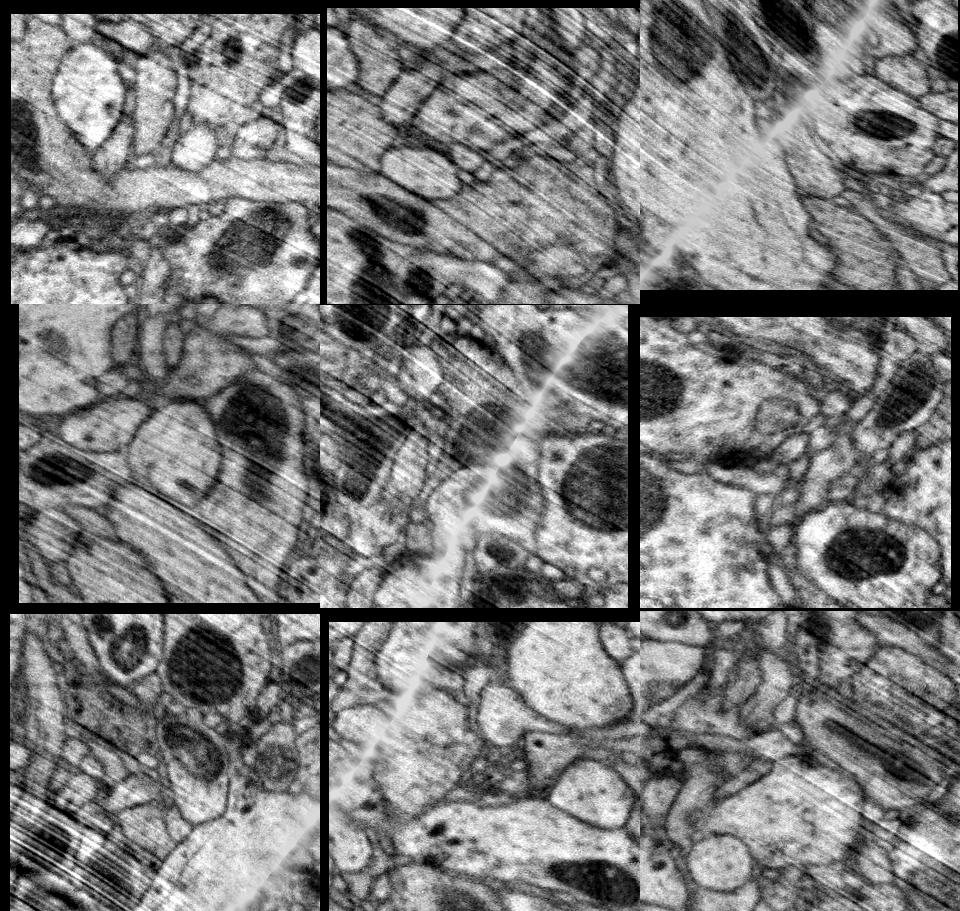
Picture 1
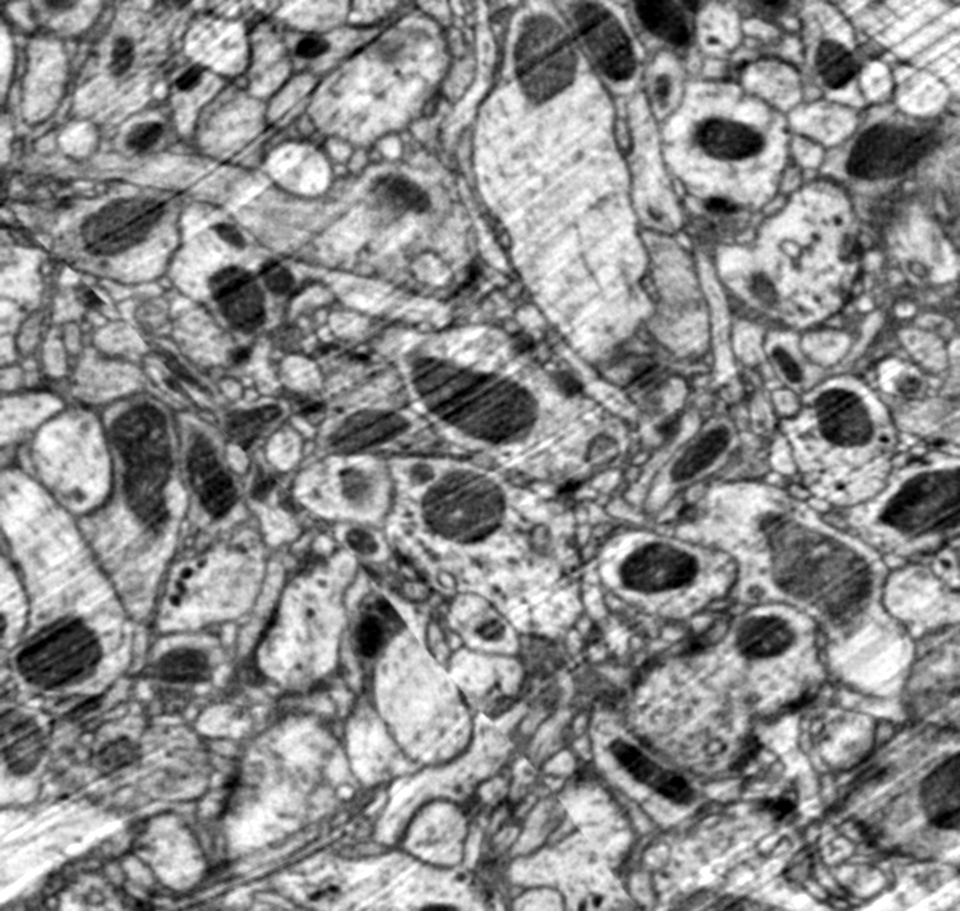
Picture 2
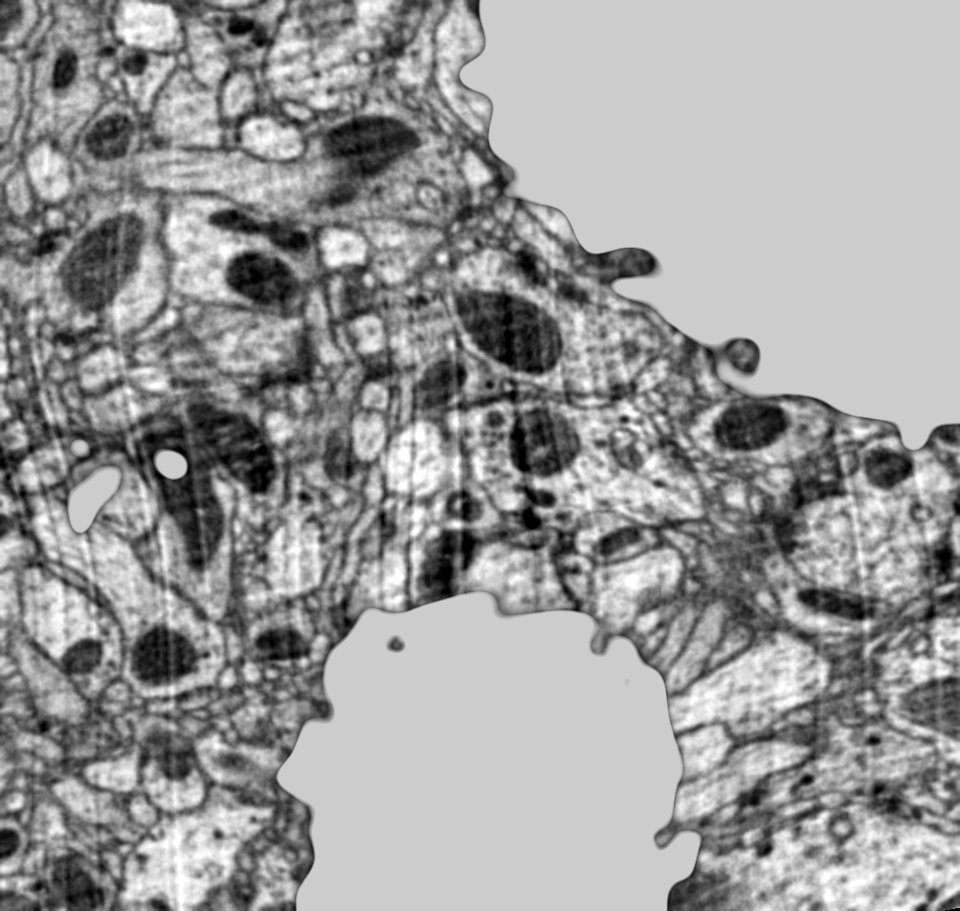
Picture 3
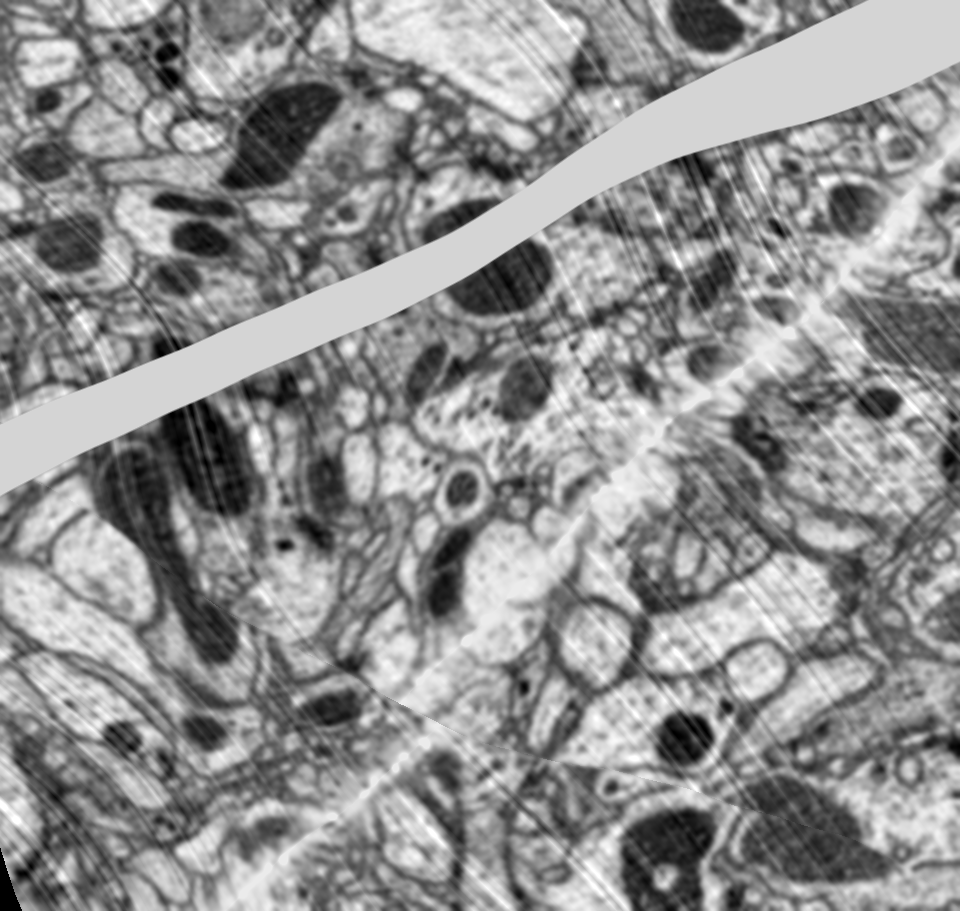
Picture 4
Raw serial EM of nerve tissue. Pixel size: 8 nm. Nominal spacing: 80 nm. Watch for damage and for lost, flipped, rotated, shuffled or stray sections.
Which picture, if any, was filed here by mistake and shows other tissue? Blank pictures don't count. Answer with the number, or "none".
none

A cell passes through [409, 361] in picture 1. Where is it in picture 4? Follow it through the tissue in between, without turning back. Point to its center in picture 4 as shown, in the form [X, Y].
[324, 280]

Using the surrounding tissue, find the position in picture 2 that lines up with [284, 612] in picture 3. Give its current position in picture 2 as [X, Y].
[205, 630]

